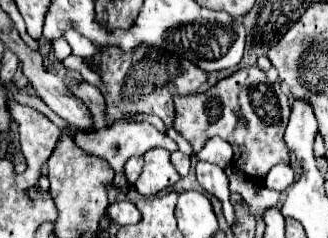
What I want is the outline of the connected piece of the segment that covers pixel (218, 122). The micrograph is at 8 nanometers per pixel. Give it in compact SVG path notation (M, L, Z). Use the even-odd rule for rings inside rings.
M259 67L239 69L217 81L217 85L205 93L175 95L173 101L177 111L173 127L191 143L195 153L207 139L219 135L233 147L231 165L257 181L265 179L271 167L289 163L289 149L283 141L283 131L291 109L285 99L277 97L277 91L267 83L267 77Z

